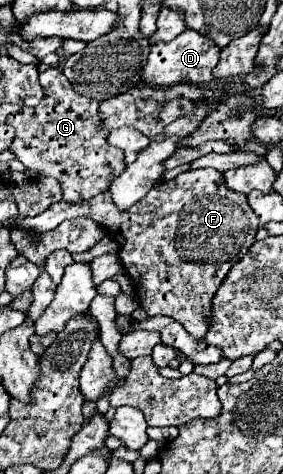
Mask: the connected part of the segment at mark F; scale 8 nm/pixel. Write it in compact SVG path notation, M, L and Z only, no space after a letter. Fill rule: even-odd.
M208 168L188 170L184 174L178 174L172 180L156 184L142 200L138 200L126 210L118 208L112 202L110 192L102 192L100 196L86 200L84 204L68 204L62 200L54 204L52 208L48 208L46 212L42 212L40 216L36 216L36 220L24 220L24 224L28 224L28 228L36 228L38 232L46 232L46 230L54 230L64 220L74 220L80 216L102 224L108 230L108 234L118 242L122 266L134 282L136 298L140 306L144 308L144 312L148 316L160 314L160 316L170 316L178 320L198 340L202 340L204 332L208 330L208 324L204 322L204 318L210 312L212 296L220 288L232 264L248 252L260 228L260 220L248 206L246 194L240 194L240 192L236 194L228 190L224 184L222 172L208 170Z

